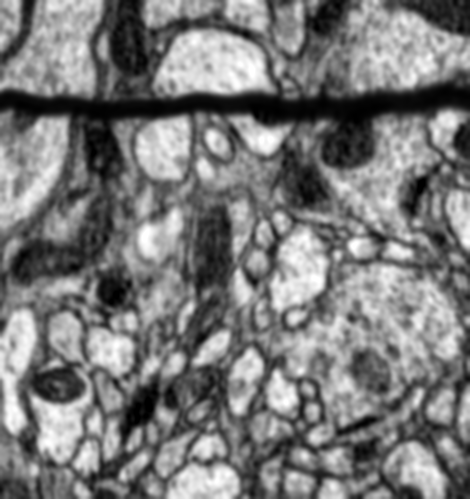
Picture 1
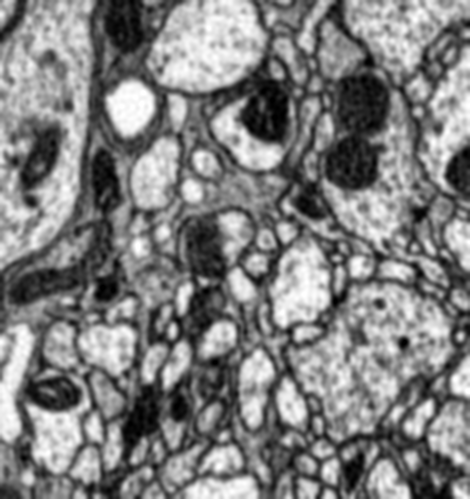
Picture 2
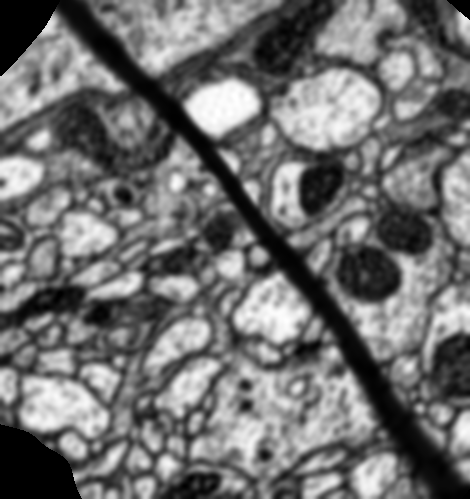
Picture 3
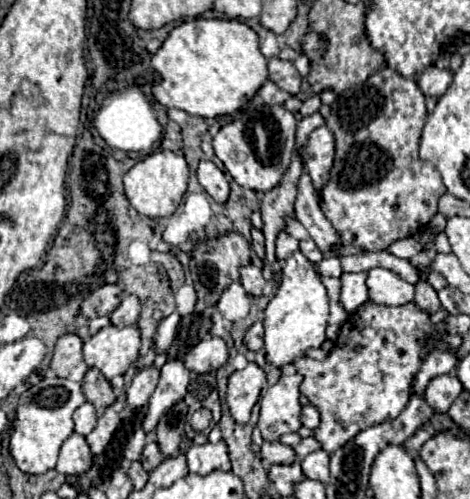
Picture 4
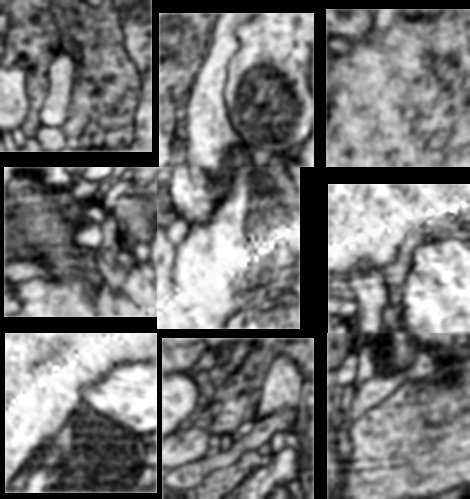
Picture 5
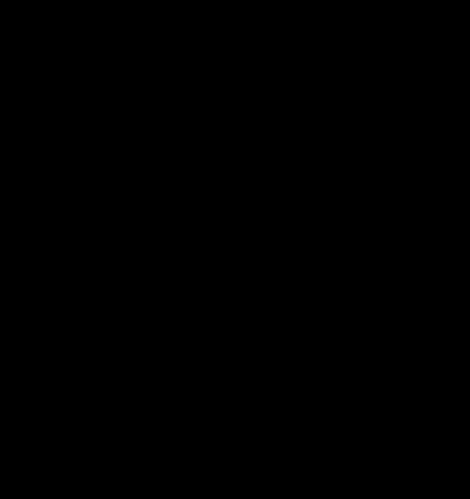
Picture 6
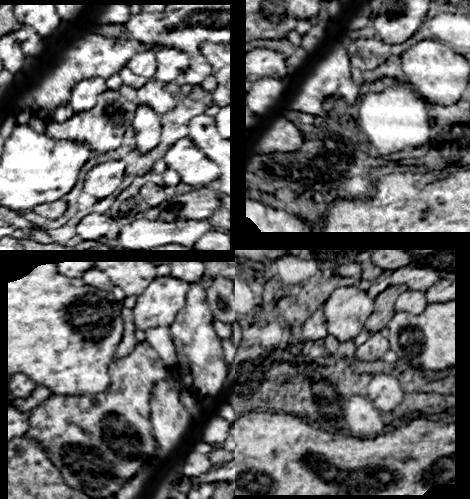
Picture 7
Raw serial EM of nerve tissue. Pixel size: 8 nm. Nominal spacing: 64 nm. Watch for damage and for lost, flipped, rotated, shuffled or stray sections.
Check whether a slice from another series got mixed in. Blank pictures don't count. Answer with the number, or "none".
5

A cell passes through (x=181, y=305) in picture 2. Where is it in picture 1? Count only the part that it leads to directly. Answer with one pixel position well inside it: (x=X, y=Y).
(x=186, y=315)

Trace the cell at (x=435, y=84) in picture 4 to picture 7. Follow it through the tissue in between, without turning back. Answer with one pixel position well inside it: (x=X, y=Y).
(x=21, y=385)

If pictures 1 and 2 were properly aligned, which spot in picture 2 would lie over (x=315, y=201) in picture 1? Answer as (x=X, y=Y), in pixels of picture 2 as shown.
(x=321, y=217)

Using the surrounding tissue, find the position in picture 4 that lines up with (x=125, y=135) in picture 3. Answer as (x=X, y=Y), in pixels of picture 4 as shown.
(x=73, y=263)

